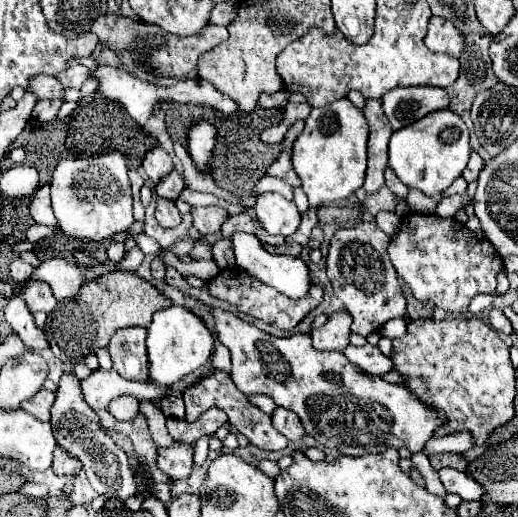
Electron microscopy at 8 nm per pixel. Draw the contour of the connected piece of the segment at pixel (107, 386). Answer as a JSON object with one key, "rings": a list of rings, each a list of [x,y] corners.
{"rings":[[[115,369],[93,371],[91,377],[81,381],[81,389],[83,389],[85,401],[95,411],[107,409],[109,403],[113,399],[121,397],[121,395],[131,395],[131,397],[143,401],[143,399],[163,397],[165,391],[167,391],[167,389],[157,389],[157,385],[149,385],[149,383],[143,383],[143,381],[123,379]]]}

